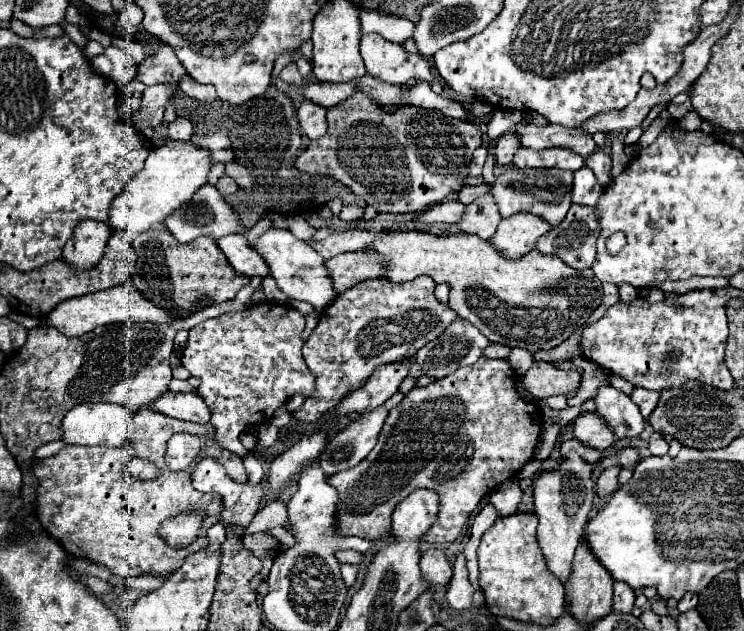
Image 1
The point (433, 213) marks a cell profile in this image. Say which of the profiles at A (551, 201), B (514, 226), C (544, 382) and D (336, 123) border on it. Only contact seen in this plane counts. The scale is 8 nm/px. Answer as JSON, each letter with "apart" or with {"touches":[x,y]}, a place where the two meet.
{"A":{"touches":[460,201]},"B":"apart","C":"apart","D":{"touches":[435,204]}}

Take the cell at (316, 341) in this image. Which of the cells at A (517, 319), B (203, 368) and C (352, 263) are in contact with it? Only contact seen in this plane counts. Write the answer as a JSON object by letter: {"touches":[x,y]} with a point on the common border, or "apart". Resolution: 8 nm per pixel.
{"A":{"touches":[411,279]},"B":{"touches":[309,369]},"C":{"touches":[360,281]}}

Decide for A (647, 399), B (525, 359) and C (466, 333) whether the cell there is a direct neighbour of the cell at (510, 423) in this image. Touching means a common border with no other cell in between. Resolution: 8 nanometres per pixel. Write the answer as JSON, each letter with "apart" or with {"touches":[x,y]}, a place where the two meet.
{"A":"apart","B":{"touches":[513,367]},"C":{"touches":[458,369]}}

